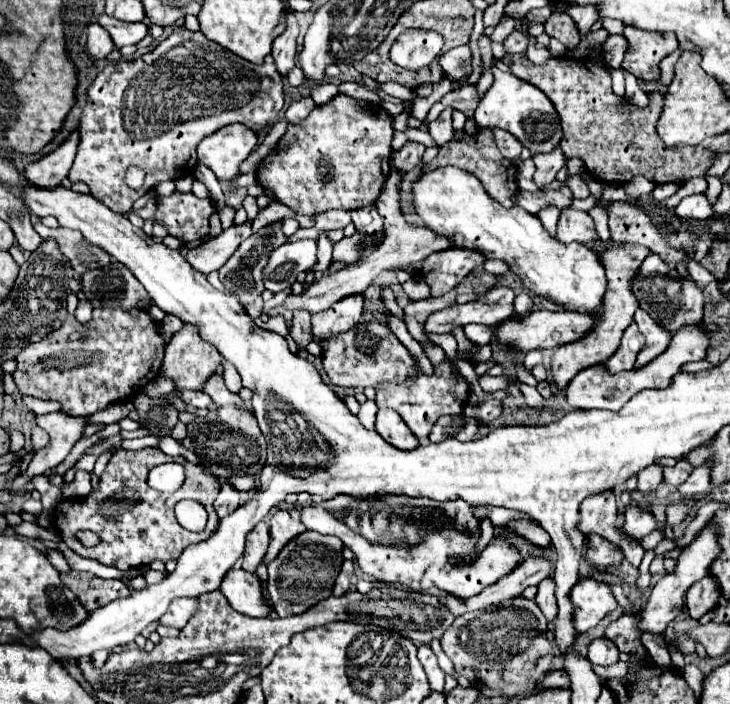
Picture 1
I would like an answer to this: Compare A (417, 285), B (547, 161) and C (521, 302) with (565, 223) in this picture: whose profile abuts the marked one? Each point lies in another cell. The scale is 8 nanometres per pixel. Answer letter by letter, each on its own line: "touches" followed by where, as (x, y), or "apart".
A: apart
B: apart
C: apart

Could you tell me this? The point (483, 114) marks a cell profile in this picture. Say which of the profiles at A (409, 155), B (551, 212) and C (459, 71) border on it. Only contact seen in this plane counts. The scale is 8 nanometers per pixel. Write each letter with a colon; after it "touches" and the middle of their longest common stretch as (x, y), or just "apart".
A: apart
B: apart
C: apart

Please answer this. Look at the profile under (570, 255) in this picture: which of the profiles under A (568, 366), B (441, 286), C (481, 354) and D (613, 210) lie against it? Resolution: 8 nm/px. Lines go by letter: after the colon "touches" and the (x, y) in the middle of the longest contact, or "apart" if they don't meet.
A: touches (607, 282)
B: touches (470, 249)
C: apart
D: apart

